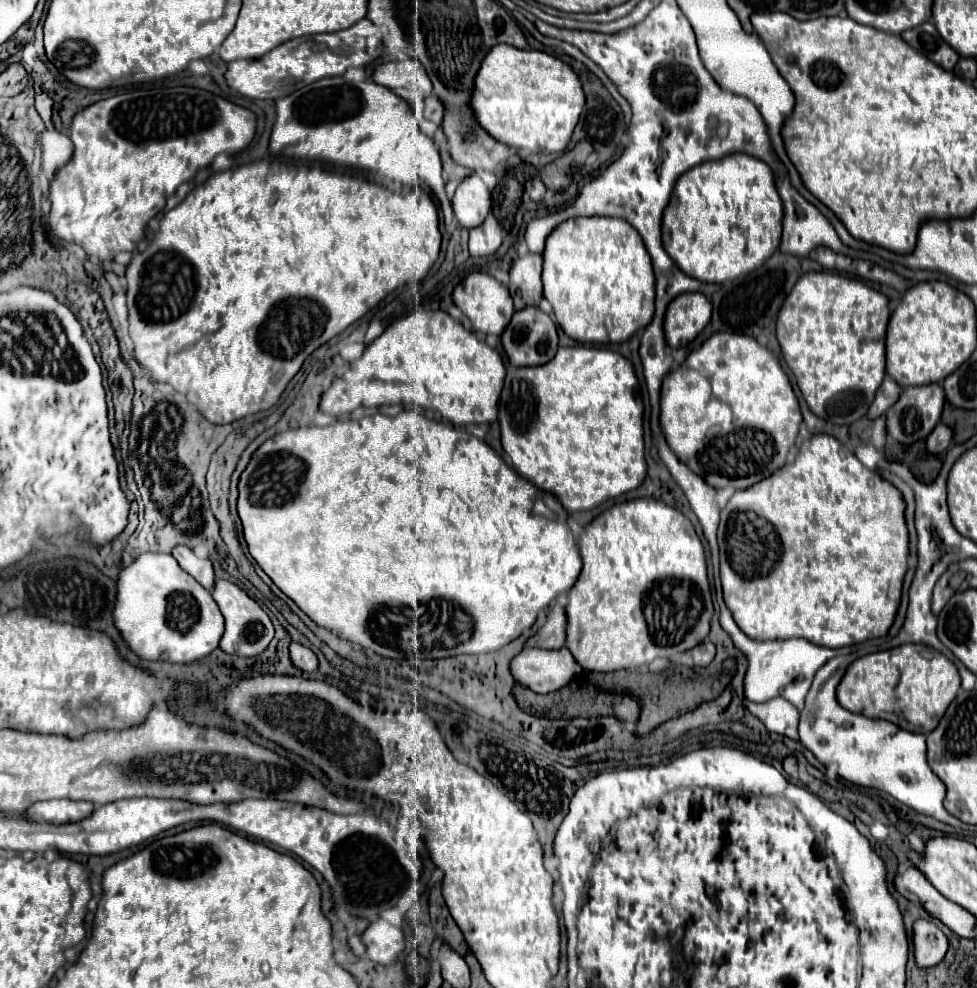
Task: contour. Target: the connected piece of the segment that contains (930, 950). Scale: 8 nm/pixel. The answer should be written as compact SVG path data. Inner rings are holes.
M930 920L914 922L912 942L914 942L914 958L916 958L918 968L936 966L948 950L948 938Z

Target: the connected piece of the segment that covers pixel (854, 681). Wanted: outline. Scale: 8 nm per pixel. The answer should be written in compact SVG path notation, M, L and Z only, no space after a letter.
M906 644L854 660L836 688L836 700L846 710L888 720L908 732L928 734L936 728L936 722L942 718L958 688L958 670L944 654L924 644Z

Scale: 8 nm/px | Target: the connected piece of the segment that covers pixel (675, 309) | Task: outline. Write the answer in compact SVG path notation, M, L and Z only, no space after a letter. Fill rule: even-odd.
M680 294L676 296L664 316L664 336L670 348L680 348L696 338L696 334L708 324L712 306L704 294Z

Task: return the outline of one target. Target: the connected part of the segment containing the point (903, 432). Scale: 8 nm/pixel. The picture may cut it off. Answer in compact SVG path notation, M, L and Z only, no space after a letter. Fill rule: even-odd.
M940 384L904 388L898 402L886 412L886 432L900 444L924 440L940 420L944 390Z

